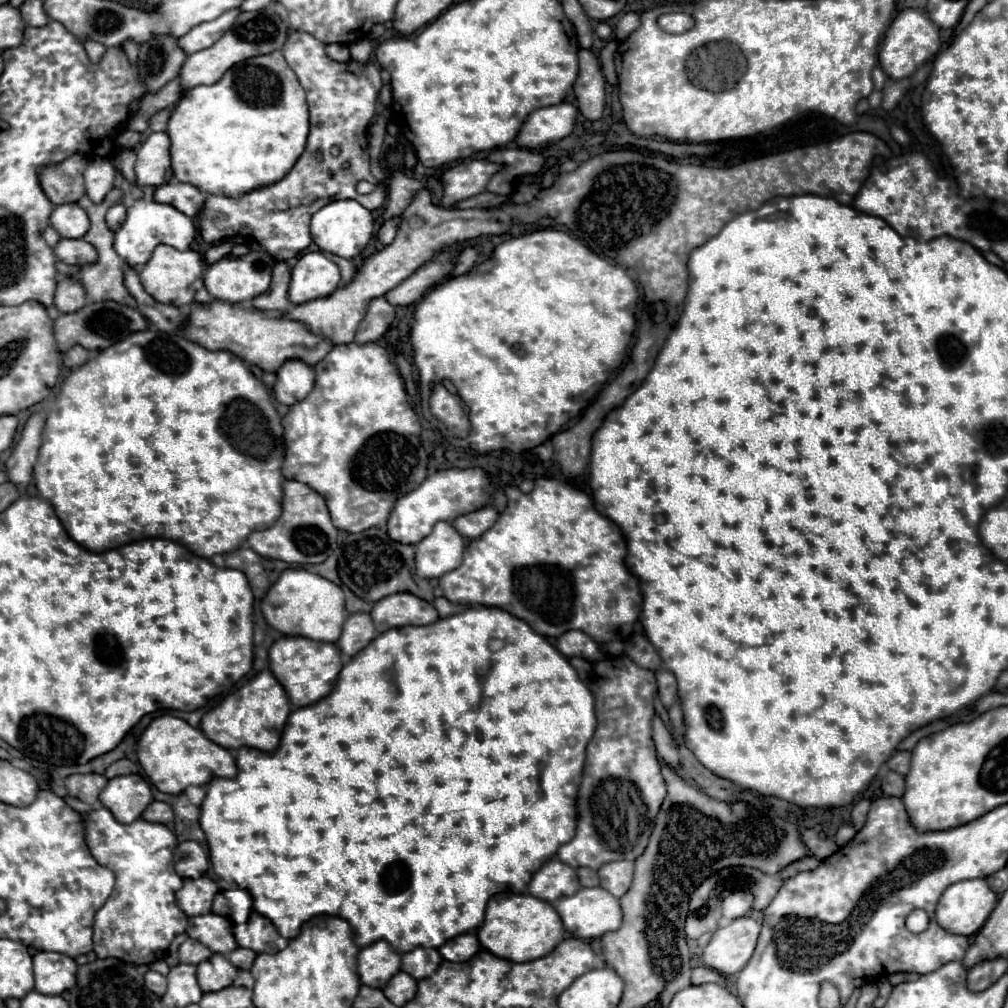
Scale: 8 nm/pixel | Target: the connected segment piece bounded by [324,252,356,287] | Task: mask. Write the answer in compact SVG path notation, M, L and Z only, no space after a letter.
M324 252L324 255L327 258L332 259L332 261L338 265L338 269L340 269L340 275L342 275L340 287L346 287L346 285L352 281L354 273L356 273L356 269L354 269L354 263L352 263L350 259L344 259L344 257L336 257L336 255L332 255L332 253Z

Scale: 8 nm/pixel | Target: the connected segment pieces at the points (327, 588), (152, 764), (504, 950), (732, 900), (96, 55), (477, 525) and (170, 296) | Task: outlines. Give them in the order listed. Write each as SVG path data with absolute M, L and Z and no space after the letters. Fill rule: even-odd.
M286 569L262 599L262 615L270 627L284 635L300 635L314 641L334 643L338 641L346 621L344 591L322 575L310 573L306 569Z
M174 715L156 717L138 741L138 761L150 781L162 791L178 795L188 785L206 785L214 777L236 777L238 769L228 749L210 741L200 729Z
M498 893L488 901L484 925L478 929L478 939L496 957L506 957L514 963L534 961L550 953L564 939L564 925L554 907L546 901L524 893Z
M742 891L730 893L730 897L726 897L726 899L722 901L722 917L724 917L724 919L744 917L744 915L750 911L752 899L754 899L754 897L750 897L750 893L742 893Z
M84 39L84 49L86 49L86 53L92 61L100 61L102 53L106 51L106 47L100 41L94 41L94 39Z
M490 505L490 507L484 507L484 509L478 509L478 511L474 511L474 513L468 513L468 515L458 517L452 525L454 525L454 529L456 529L462 537L478 539L486 529L490 529L490 525L494 525L496 519L498 519L498 513L496 513L496 509Z
M158 245L150 257L150 261L140 269L140 281L144 289L160 303L168 305L190 305L194 301L194 295L198 289L202 289L202 271L204 271L204 261L200 253L186 249L178 251L170 245Z

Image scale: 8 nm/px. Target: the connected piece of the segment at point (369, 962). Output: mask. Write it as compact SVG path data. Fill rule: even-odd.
M376 941L358 953L358 975L364 985L384 989L394 973L400 971L400 955L386 943Z

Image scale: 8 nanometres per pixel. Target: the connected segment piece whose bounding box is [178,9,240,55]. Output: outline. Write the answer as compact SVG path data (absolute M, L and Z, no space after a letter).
M230 9L214 21L196 25L184 37L178 39L178 41L182 41L182 49L186 49L186 53L190 55L190 53L196 53L200 49L206 49L206 47L214 45L214 41L218 41L232 27L232 23L238 15L240 15L240 9Z

